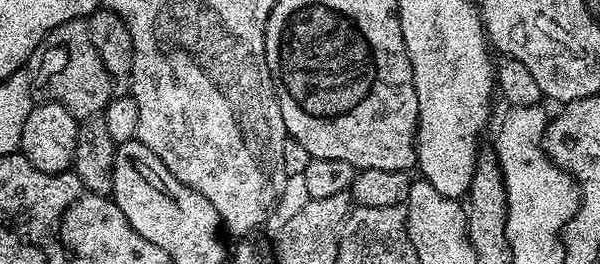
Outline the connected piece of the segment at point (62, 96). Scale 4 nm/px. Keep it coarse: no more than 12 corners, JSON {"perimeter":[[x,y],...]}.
{"perimeter":[[80,19],[33,51],[32,98],[95,119],[113,82]]}

